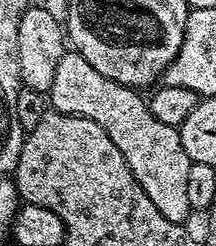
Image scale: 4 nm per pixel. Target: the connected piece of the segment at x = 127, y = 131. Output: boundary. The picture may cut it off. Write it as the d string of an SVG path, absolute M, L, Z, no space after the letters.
M68 50L57 65L49 104L61 114L84 116L89 122L97 122L97 126L109 134L117 150L121 150L121 158L125 158L129 170L133 170L133 178L137 178L141 190L149 194L149 202L153 202L169 222L188 223L187 219L193 216L188 193L191 159L185 154L185 146L181 146L178 128L165 126L165 122L153 118L153 110L149 110L142 91L105 78L105 74L93 70L79 52Z

